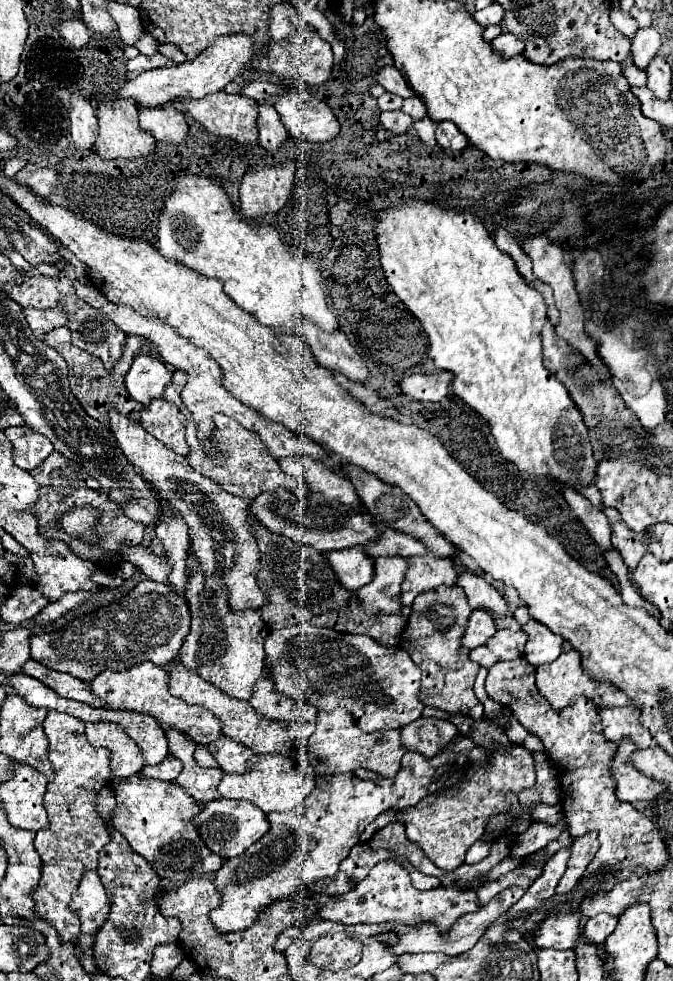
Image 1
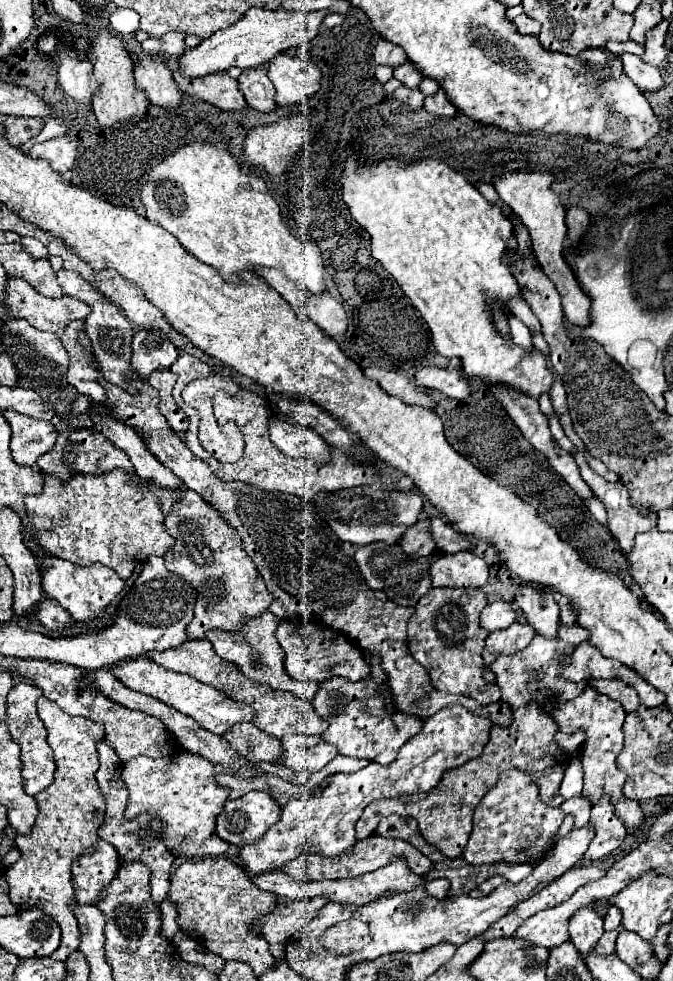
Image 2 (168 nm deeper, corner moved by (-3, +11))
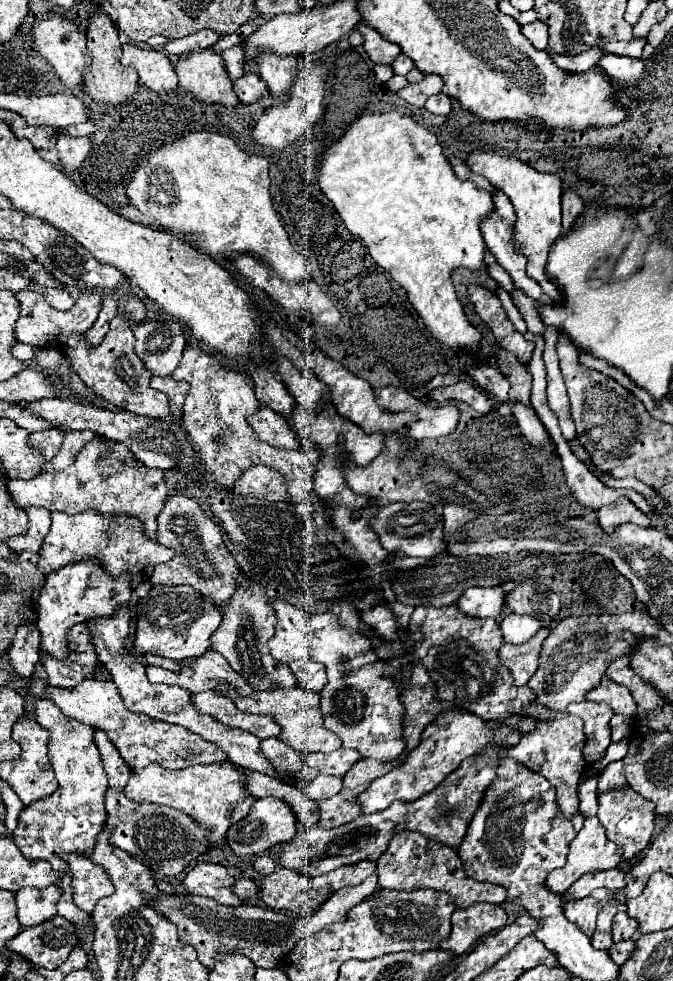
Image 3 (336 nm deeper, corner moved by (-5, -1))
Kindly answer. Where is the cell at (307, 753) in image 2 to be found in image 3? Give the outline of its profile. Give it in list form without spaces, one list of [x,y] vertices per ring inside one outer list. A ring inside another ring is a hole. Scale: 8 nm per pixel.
[[[340,748],[340,750],[330,752],[330,754],[324,754],[324,752],[306,754],[306,760],[308,760],[308,766],[320,768],[322,774],[344,776],[356,762],[362,760],[362,756],[354,748]]]

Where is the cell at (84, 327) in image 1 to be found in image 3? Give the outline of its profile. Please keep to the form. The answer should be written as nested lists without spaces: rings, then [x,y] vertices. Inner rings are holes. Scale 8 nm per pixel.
[[[118,316],[112,320],[108,334],[98,346],[92,346],[88,354],[82,354],[78,358],[80,362],[74,364],[76,374],[80,380],[102,400],[114,404],[116,408],[130,410],[140,416],[152,416],[152,418],[170,418],[170,402],[166,394],[156,392],[150,388],[150,370],[144,368],[142,360],[134,352],[134,334],[130,330],[130,322],[124,316]]]

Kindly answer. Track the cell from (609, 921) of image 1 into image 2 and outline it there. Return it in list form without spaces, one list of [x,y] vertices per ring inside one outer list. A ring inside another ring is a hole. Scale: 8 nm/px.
[[[610,906],[604,916],[604,930],[616,930],[620,926],[620,920],[622,920],[622,912],[616,906]]]

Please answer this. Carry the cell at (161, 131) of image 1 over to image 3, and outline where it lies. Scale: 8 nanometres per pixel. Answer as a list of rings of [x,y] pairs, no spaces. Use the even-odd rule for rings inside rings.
[[[128,42],[122,46],[122,62],[128,62],[128,66],[138,72],[140,82],[146,88],[156,92],[170,92],[178,86],[178,76],[164,52]]]

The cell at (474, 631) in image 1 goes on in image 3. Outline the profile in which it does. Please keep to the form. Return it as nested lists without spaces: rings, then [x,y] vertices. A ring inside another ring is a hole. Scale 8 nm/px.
[[[508,614],[500,628],[502,628],[502,634],[506,638],[506,642],[512,642],[512,644],[520,644],[520,642],[526,642],[530,640],[544,624],[532,616],[526,616],[526,614]]]

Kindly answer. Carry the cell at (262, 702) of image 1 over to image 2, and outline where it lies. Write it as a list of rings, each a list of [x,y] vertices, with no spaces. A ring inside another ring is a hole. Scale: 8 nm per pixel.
[[[270,612],[258,616],[254,622],[250,622],[250,626],[246,626],[246,634],[222,634],[222,630],[210,630],[210,634],[206,634],[206,638],[212,642],[214,652],[224,658],[234,662],[242,674],[246,678],[250,678],[256,684],[268,684],[272,690],[286,690],[290,694],[294,694],[296,698],[304,698],[304,700],[314,700],[320,684],[316,682],[294,682],[294,678],[290,678],[284,670],[284,652],[274,636],[276,632],[276,624],[278,618]]]

